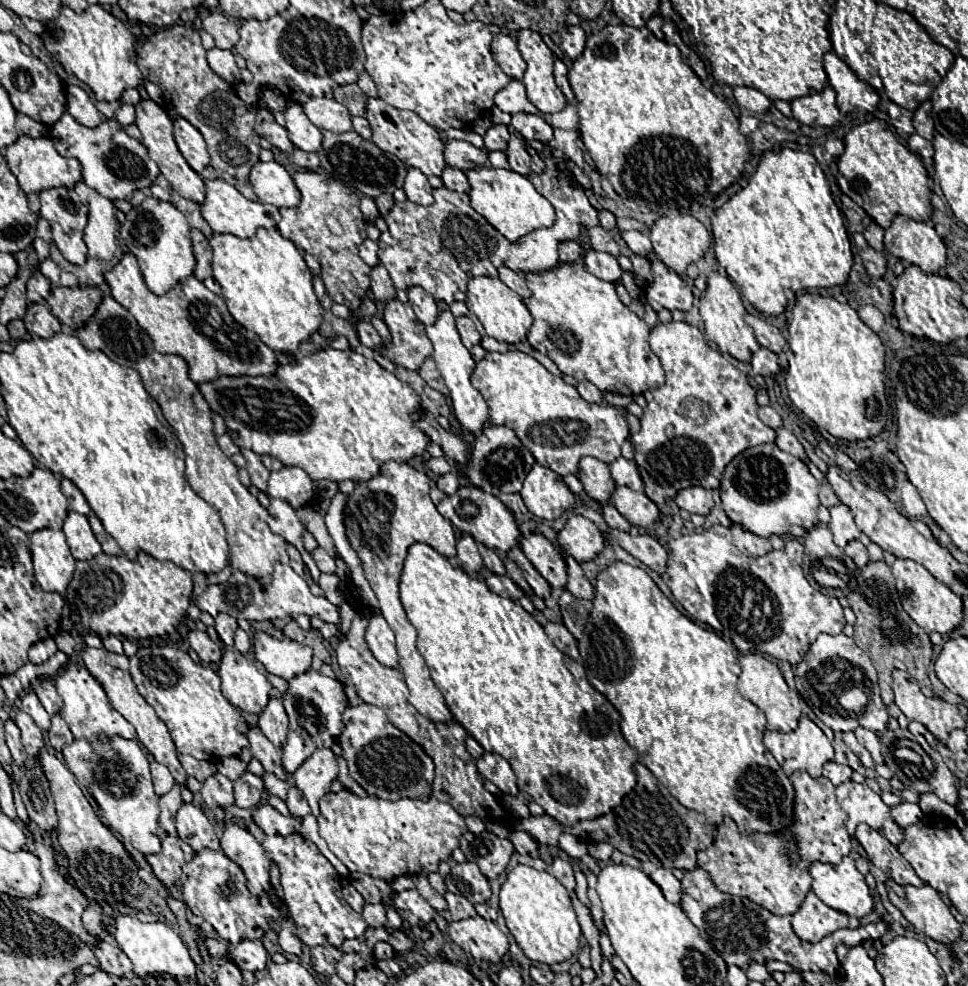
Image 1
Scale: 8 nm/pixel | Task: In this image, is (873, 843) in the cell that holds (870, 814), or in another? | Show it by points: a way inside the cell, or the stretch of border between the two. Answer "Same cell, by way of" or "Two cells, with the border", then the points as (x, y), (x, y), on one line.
Two cells, with the border (854, 840), (857, 826), (865, 823), (897, 846)

